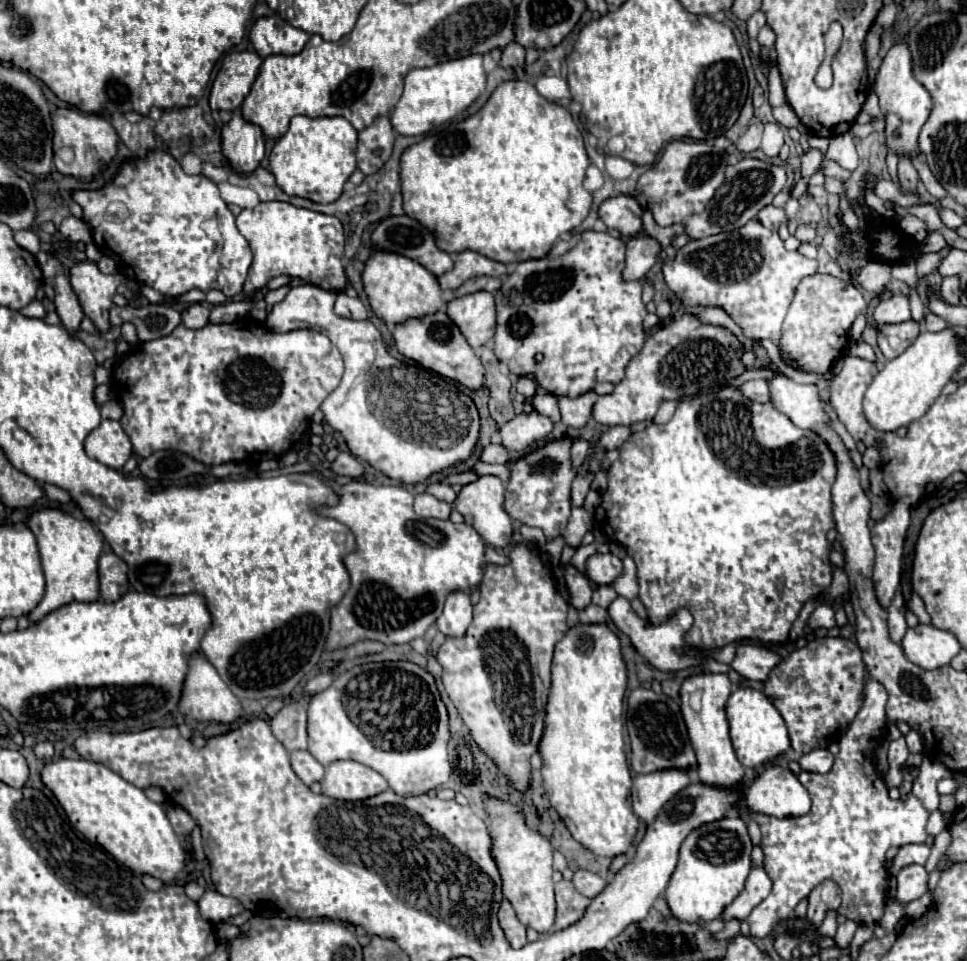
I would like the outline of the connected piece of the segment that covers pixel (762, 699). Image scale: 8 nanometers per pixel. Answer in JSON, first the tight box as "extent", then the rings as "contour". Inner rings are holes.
{"extent":[726,687,790,769],"contour":[[[738,687],[726,703],[726,715],[730,723],[730,739],[732,739],[736,757],[744,767],[756,769],[756,767],[774,763],[780,755],[784,755],[790,749],[790,737],[788,737],[786,723],[762,691]]]}

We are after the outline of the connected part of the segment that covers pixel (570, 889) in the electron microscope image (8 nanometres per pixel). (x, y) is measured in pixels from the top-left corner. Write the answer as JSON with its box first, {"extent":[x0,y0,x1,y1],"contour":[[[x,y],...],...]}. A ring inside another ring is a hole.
{"extent":[554,881,590,931],"contour":[[[558,881],[556,883],[556,903],[558,903],[558,909],[556,909],[556,923],[554,923],[554,929],[560,931],[568,925],[572,925],[576,919],[580,919],[580,915],[586,911],[590,899],[580,895],[572,881]]]}

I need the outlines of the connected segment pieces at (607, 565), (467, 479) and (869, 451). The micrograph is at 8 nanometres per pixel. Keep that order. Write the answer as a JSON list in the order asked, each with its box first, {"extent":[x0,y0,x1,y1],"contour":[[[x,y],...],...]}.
[{"extent":[586,553,622,585],"contour":[[[594,553],[586,559],[586,575],[590,577],[590,581],[598,583],[598,585],[610,585],[618,575],[622,573],[622,561],[608,553]]]},{"extent":[444,471,478,485],"contour":[[[464,471],[464,473],[460,473],[460,475],[450,475],[450,477],[446,477],[444,483],[448,483],[448,485],[468,485],[468,483],[472,483],[472,481],[476,481],[476,479],[478,479],[478,475],[476,475],[474,471]]]},{"extent":[862,447,880,469],"contour":[[[874,447],[866,448],[862,455],[863,464],[868,469],[877,468],[880,466],[880,454],[879,451]]]}]

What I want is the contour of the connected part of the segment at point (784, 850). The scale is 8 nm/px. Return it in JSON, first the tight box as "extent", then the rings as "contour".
{"extent":[746,677,928,937],"contour":[[[868,677],[864,705],[840,739],[840,753],[834,757],[832,769],[826,775],[808,771],[798,775],[812,799],[806,815],[776,819],[752,813],[762,834],[764,869],[772,881],[770,895],[746,919],[752,937],[770,935],[776,923],[788,919],[794,907],[824,879],[836,881],[842,889],[840,915],[860,925],[882,919],[888,881],[886,851],[906,843],[924,843],[928,837],[924,829],[928,811],[924,811],[922,803],[916,797],[908,797],[906,801],[890,799],[884,778],[874,767],[872,753],[886,731],[886,701],[888,693],[884,685]]]}

